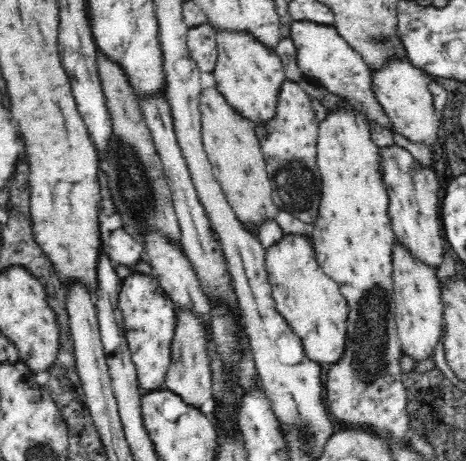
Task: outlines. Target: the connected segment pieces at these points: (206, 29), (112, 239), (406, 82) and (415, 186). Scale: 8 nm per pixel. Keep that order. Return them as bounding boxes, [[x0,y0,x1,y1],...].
[[187,22,217,72],[102,227,144,266],[372,59,439,146],[379,146,444,270]]

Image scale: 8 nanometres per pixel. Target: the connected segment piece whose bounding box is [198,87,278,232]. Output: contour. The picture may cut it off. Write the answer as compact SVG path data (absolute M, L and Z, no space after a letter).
M206 88L200 94L200 111L201 111L201 131L204 150L212 165L212 172L215 180L219 183L221 190L224 191L225 197L235 212L237 219L247 228L257 229L266 222L266 220L274 220L277 206L272 199L272 184L268 178L266 163L260 148L259 138L256 134L255 124L234 111L227 103L227 100L218 92L218 89Z

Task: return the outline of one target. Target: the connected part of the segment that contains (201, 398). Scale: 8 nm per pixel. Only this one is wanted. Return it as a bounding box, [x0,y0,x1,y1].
[164,308,212,413]

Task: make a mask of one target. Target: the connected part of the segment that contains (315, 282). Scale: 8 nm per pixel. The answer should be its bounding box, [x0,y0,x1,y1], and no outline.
[265,234,349,365]

